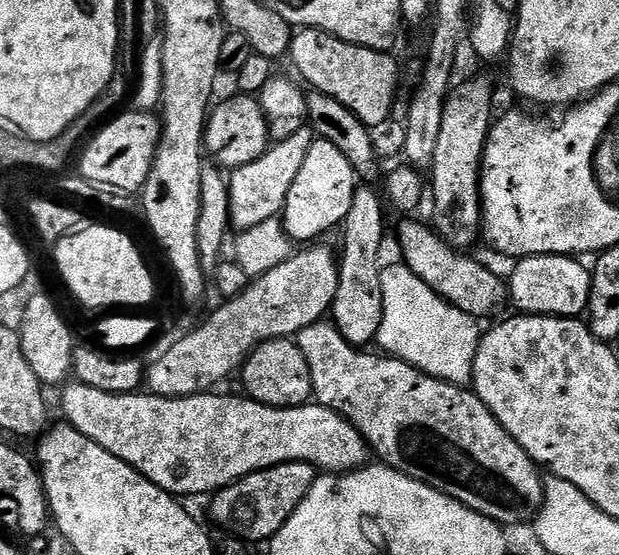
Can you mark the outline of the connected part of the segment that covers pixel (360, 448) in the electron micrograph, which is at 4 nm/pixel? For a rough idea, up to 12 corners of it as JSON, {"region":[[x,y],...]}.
{"region":[[68,382],[70,428],[176,497],[363,469],[334,409]]}

